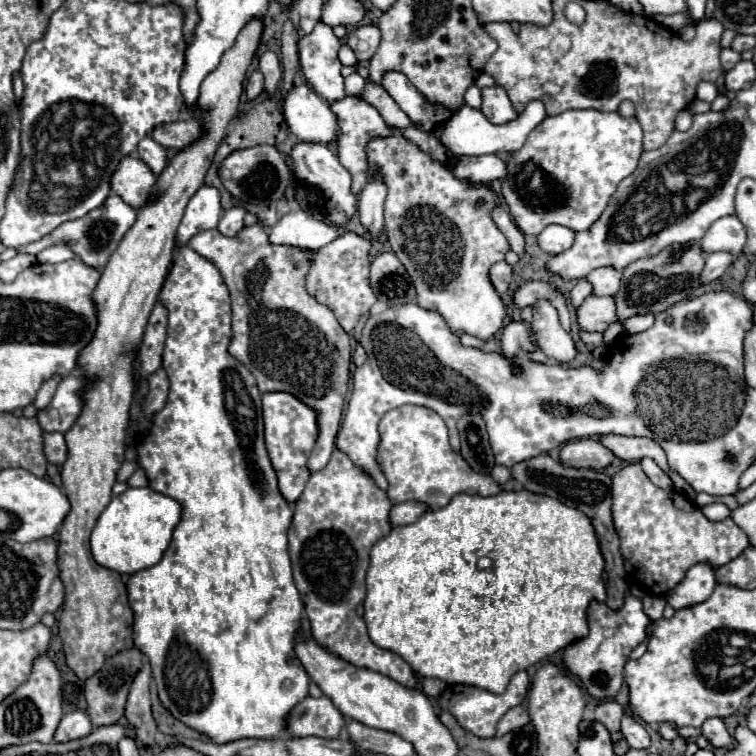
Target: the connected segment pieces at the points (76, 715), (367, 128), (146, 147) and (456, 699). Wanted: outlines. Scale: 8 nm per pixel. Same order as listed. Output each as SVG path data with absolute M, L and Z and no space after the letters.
M70 712L66 714L60 724L58 724L58 730L54 734L54 742L70 742L70 740L78 740L78 738L84 738L92 732L92 724L90 724L90 718L86 712Z
M338 120L338 124L338 158L352 174L352 186L358 194L366 184L366 142L390 134L390 128L384 120Z
M150 136L140 140L138 158L144 160L154 174L160 174L164 170L164 166L166 166L166 150L160 144L156 144Z
M518 672L512 676L508 688L504 694L492 694L488 690L482 690L482 688L474 688L474 686L464 686L464 684L456 684L456 686L448 686L442 696L438 698L438 706L444 708L444 710L450 710L450 714L458 720L458 724L466 730L470 730L472 734L480 736L480 738L490 738L494 736L496 732L496 722L500 720L500 716L522 704L522 700L526 698L528 694L528 684L530 684L530 678L526 672Z

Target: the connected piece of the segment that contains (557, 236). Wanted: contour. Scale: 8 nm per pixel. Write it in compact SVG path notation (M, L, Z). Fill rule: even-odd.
M550 224L538 234L540 248L552 256L568 250L572 246L572 242L574 242L574 232L566 226L558 226L558 224Z

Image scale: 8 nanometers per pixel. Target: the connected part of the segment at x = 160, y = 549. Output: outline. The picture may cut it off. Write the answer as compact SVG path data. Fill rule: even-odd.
M128 488L120 496L114 496L100 514L90 536L92 558L96 564L120 574L146 570L160 562L172 540L172 530L180 522L180 514L182 508L172 498L150 488Z

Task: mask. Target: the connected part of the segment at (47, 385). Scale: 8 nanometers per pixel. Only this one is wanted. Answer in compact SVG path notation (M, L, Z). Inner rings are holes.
M54 374L52 378L48 378L48 380L42 384L42 388L38 390L36 400L34 400L34 406L36 406L38 410L42 410L42 408L46 408L46 406L50 404L50 398L54 396L54 390L56 390L56 386L58 386L60 380L62 380L62 378L60 378L58 374Z

